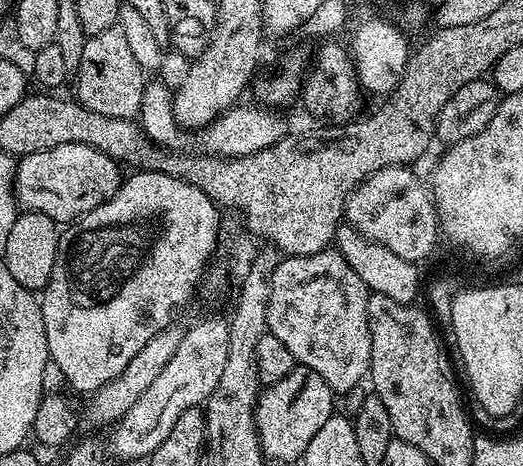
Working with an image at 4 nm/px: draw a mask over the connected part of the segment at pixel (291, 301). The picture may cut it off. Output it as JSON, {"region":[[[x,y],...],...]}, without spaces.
{"region":[[[331,247],[316,255],[303,257],[283,256],[270,280],[270,298],[268,299],[268,319],[266,328],[288,351],[292,351],[297,364],[308,367],[328,383],[335,394],[342,395],[367,380],[372,355],[372,339],[368,327],[368,299],[370,293],[366,285],[348,267],[348,263]]]}

